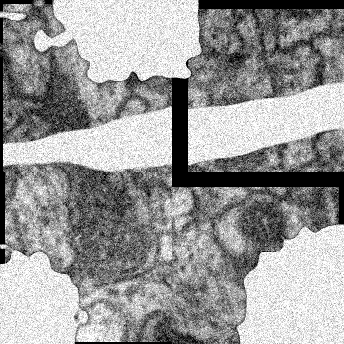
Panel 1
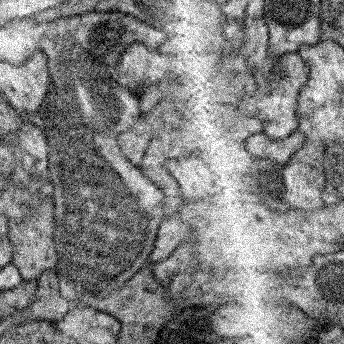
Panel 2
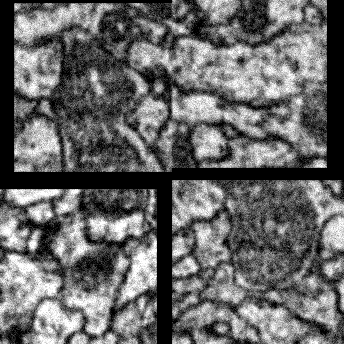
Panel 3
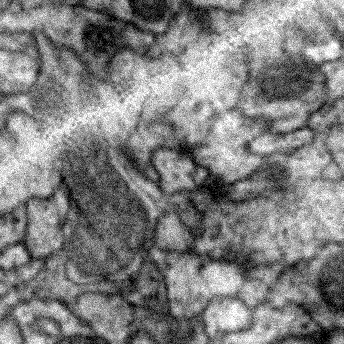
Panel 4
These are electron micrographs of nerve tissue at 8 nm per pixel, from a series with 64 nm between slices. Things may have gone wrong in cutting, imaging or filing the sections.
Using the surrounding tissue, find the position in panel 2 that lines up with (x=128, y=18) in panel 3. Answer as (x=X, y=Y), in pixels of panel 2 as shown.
(x=121, y=26)

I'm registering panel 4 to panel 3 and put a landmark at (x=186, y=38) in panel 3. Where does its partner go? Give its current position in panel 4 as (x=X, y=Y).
(x=207, y=201)

